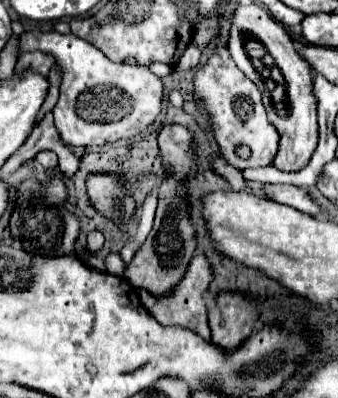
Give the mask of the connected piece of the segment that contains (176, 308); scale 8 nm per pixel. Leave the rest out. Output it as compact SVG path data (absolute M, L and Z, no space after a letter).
M196 255L186 271L186 279L182 279L182 283L178 283L178 289L174 289L174 295L170 299L166 299L166 303L154 303L154 299L150 299L150 293L140 289L140 301L142 305L150 311L150 315L160 323L160 325L180 325L184 329L194 331L196 335L200 335L202 339L206 339L208 343L210 339L210 327L208 327L208 309L204 303L204 293L208 291L208 285L214 279L214 269L212 263L208 261L206 255Z

